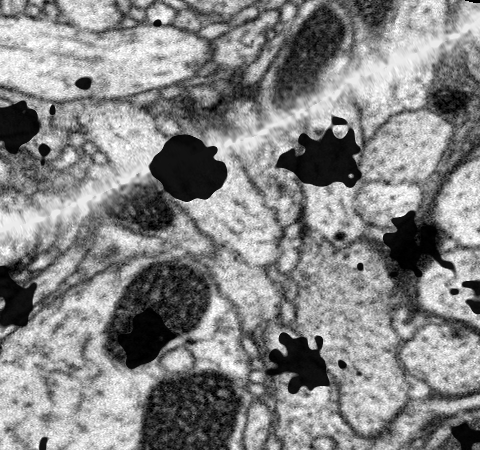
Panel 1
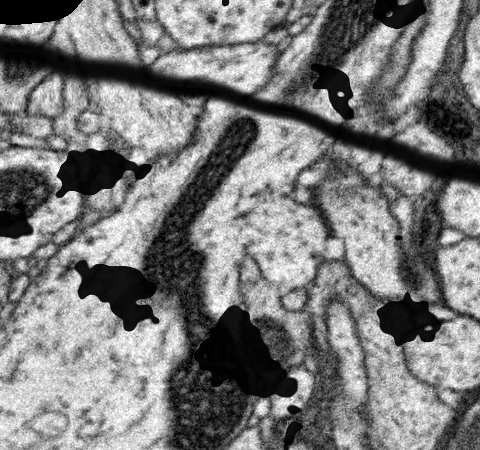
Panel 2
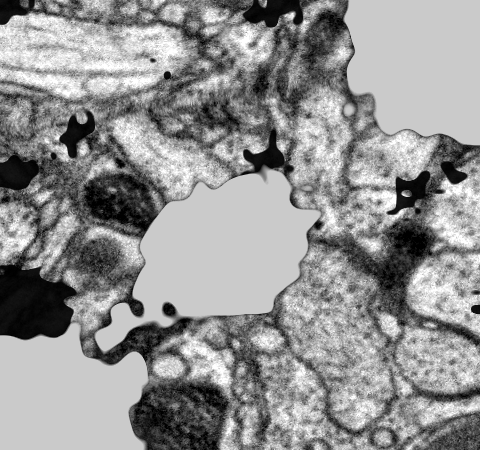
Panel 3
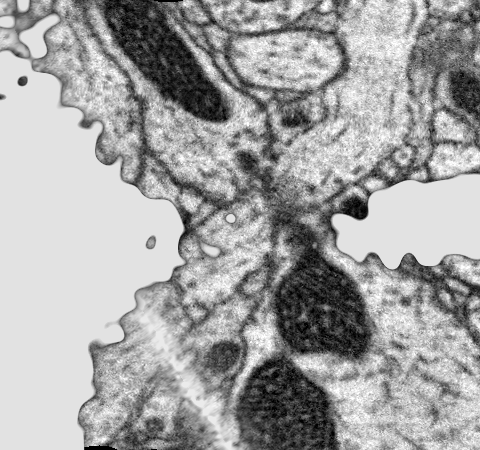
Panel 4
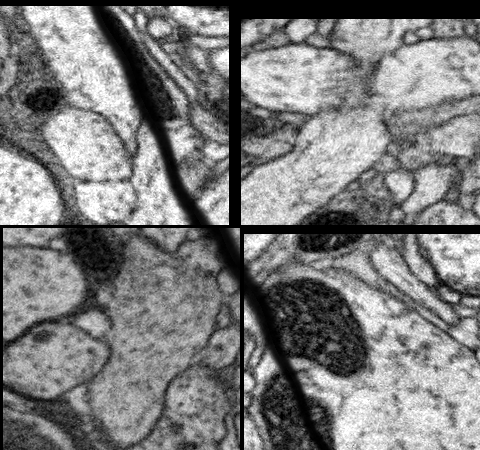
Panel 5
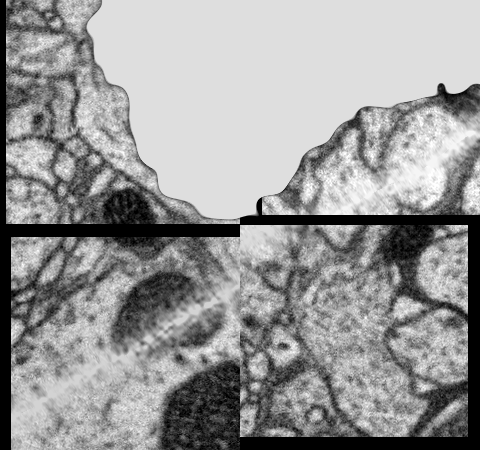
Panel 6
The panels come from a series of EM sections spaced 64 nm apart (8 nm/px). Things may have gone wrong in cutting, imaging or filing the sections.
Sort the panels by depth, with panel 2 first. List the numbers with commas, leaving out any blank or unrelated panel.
2, 4, 6, 5, 1, 3

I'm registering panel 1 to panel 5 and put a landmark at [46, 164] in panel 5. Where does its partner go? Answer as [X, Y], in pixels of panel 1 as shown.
[454, 165]

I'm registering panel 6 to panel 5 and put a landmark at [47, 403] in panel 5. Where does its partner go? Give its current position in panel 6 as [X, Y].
[442, 387]

